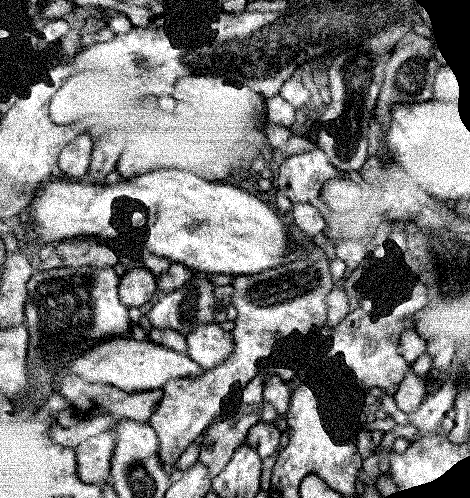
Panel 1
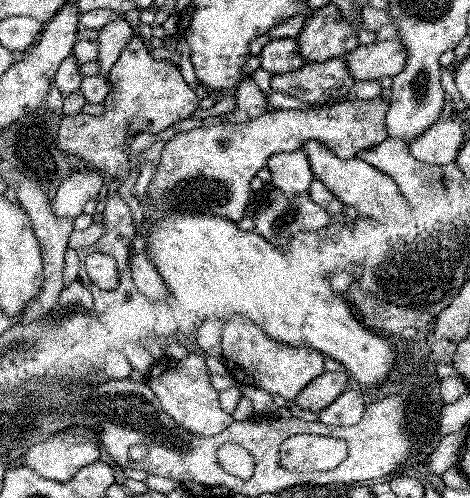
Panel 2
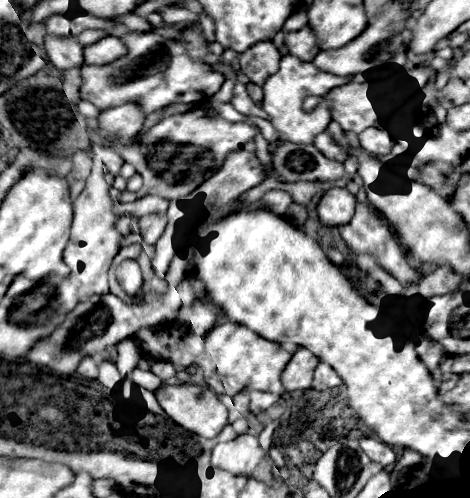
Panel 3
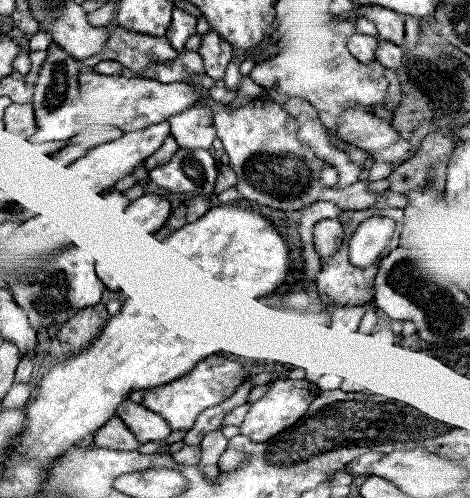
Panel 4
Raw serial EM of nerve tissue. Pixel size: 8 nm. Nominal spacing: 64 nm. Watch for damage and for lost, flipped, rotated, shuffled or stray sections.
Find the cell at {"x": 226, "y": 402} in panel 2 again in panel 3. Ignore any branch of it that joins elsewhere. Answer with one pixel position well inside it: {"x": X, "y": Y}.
{"x": 241, "y": 361}

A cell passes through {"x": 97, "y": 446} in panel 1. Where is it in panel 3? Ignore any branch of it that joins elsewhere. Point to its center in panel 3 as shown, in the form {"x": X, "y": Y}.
{"x": 462, "y": 118}

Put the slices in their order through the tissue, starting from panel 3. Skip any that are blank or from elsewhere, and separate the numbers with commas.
3, 4, 1, 2

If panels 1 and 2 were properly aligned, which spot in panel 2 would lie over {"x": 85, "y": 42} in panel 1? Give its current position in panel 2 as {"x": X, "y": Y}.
{"x": 284, "y": 496}

